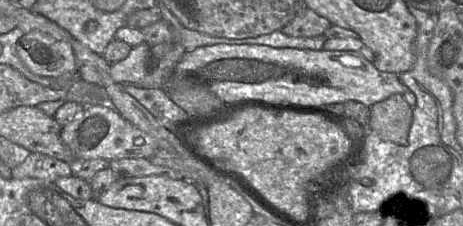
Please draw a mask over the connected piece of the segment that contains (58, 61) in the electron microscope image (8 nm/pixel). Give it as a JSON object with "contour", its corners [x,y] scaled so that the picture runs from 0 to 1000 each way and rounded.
{"contour":[[[84,137],[43,164],[35,226],[56,301],[84,336],[125,341],[168,310],[153,204]]]}

